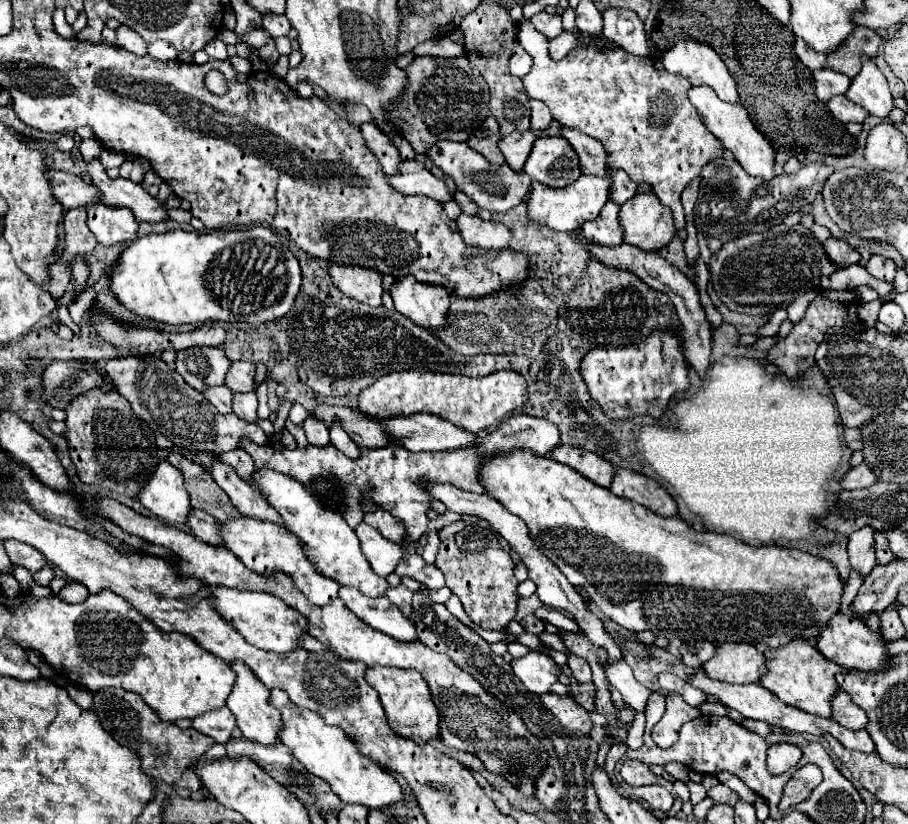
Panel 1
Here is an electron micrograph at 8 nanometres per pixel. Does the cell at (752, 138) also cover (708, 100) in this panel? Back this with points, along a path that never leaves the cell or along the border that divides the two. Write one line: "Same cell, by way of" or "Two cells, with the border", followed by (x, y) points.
Same cell, by way of (728, 121)

